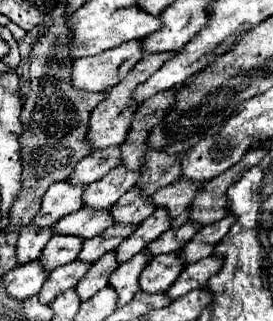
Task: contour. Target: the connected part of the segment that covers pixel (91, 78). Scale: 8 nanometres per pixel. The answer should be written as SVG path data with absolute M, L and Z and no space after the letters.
M130 40L118 48L110 48L98 56L78 58L74 62L74 86L88 92L106 92L142 60L142 42Z

